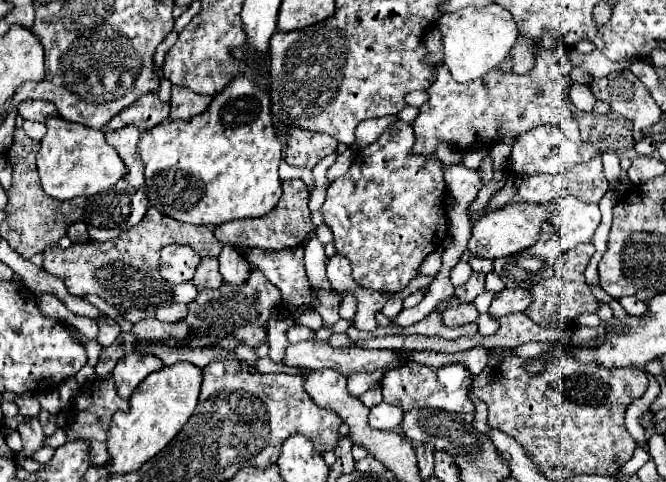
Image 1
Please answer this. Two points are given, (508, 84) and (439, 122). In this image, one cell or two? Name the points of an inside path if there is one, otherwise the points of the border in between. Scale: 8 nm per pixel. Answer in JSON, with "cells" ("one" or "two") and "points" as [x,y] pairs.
{"cells":"one","points":[[466,107],[440,117]]}

